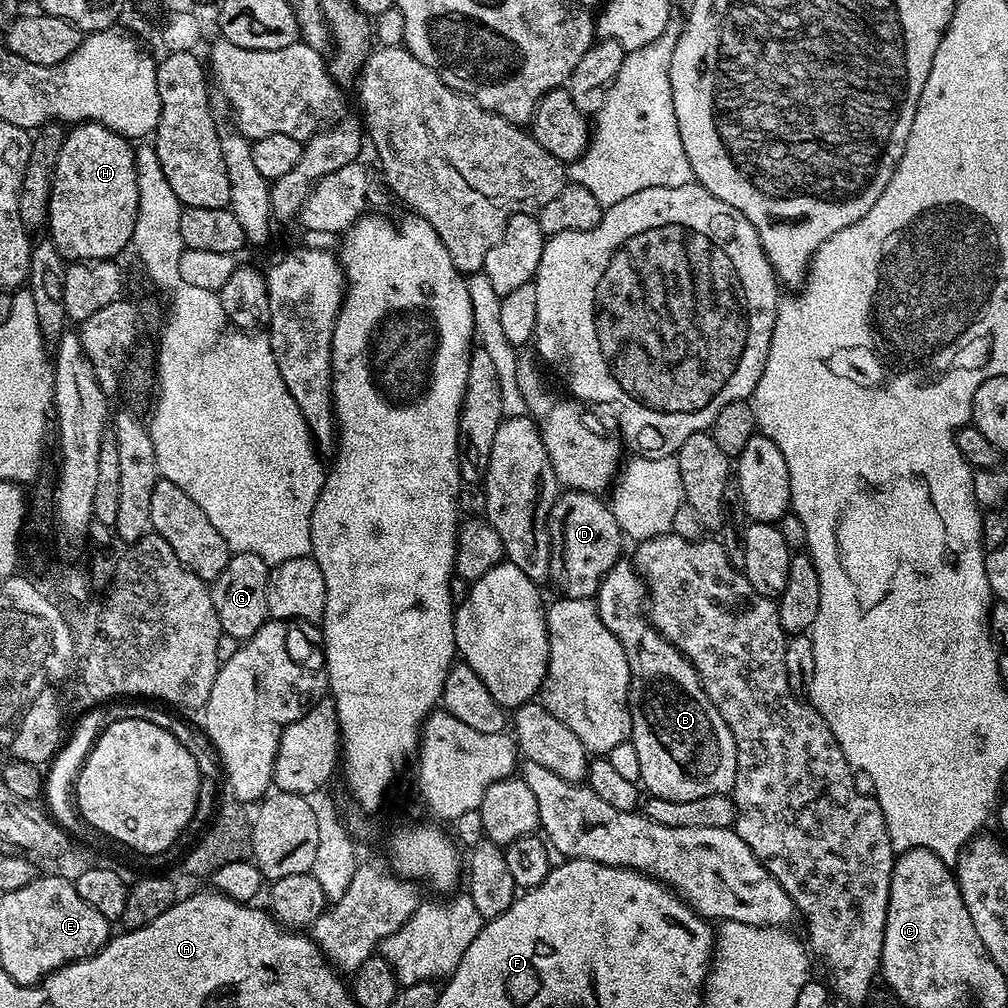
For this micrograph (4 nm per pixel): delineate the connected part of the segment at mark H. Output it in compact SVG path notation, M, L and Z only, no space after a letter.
M89 122L67 129L52 175L47 235L65 261L111 260L132 242L137 214L136 156L124 136Z

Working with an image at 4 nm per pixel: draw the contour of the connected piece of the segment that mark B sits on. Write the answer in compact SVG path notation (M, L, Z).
M620 559L602 578L594 603L602 626L618 638L630 666L630 739L634 750L638 750L639 783L648 787L651 795L671 800L731 793L736 785L736 747L730 726L710 702L691 662L648 621L644 581L627 559Z

